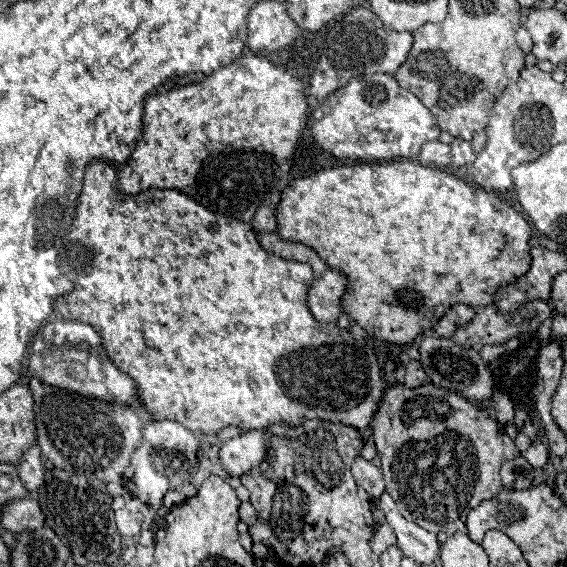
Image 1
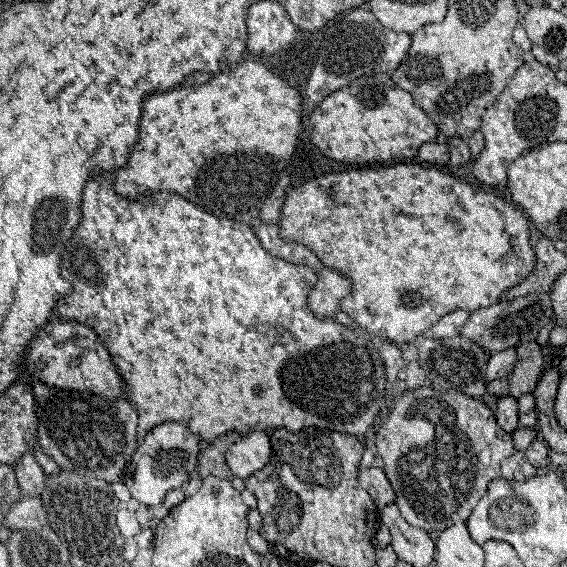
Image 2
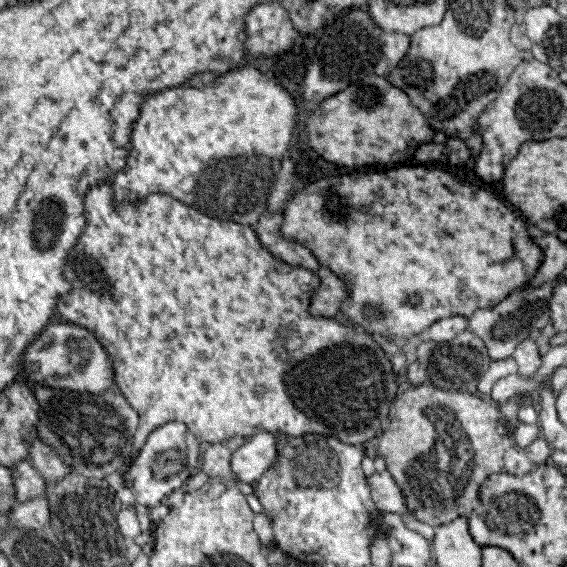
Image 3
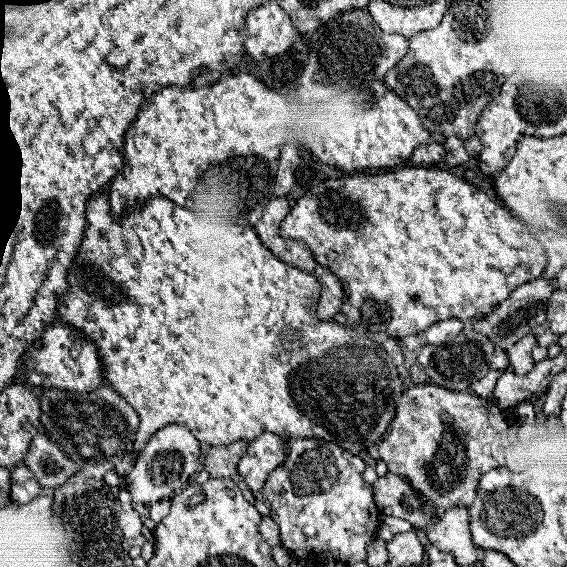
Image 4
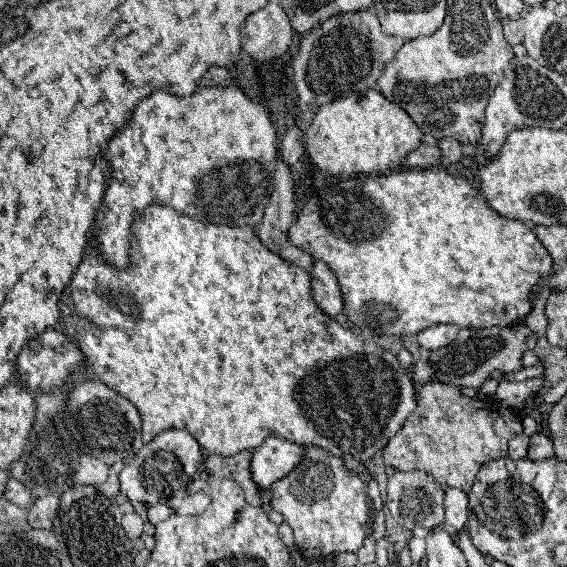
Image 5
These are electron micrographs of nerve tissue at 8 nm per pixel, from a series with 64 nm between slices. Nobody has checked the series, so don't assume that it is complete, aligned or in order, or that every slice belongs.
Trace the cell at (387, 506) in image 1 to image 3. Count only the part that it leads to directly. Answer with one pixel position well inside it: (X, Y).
(408, 550)

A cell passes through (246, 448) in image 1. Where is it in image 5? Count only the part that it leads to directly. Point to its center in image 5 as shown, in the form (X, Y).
(277, 458)

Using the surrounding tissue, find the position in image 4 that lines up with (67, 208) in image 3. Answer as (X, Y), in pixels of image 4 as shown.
(67, 208)

